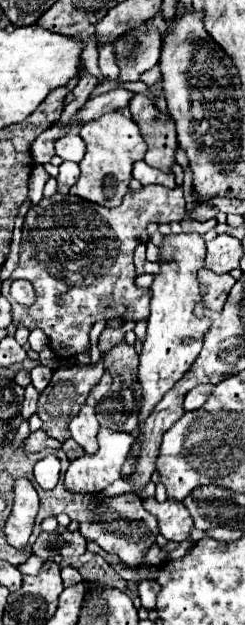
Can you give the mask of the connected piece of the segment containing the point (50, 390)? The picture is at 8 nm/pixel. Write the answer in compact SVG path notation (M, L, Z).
M102 361L98 365L86 365L86 367L60 367L54 371L52 381L48 383L48 387L40 393L38 399L38 417L42 419L42 431L58 441L66 441L70 439L70 431L68 431L68 423L72 419L72 403L82 403L88 393L100 383L104 375L104 367Z

